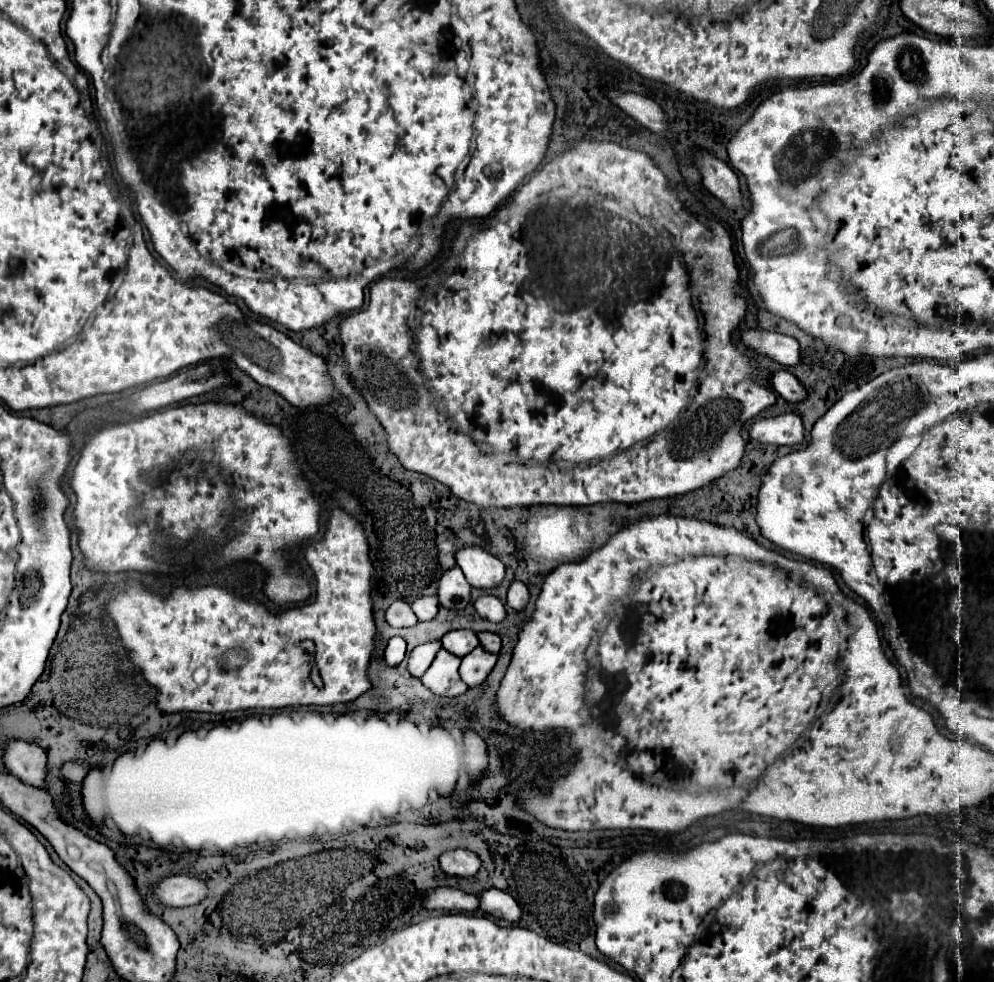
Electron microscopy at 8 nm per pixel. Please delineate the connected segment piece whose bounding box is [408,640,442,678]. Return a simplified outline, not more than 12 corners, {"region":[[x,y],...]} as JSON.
{"region":[[440,640],[416,646],[408,658],[408,672],[420,678],[442,648]]}

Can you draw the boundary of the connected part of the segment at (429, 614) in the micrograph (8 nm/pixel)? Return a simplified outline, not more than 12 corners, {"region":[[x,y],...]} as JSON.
{"region":[[422,596],[412,604],[420,622],[436,618],[438,596]]}

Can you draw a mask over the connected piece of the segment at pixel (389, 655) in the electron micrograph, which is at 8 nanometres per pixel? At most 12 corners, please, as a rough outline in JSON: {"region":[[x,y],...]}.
{"region":[[390,638],[384,652],[388,666],[398,666],[406,654],[406,640]]}

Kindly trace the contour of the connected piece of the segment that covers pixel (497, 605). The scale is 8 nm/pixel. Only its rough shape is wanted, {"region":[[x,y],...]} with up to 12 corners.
{"region":[[482,594],[474,608],[490,622],[502,622],[504,604],[494,594]]}

